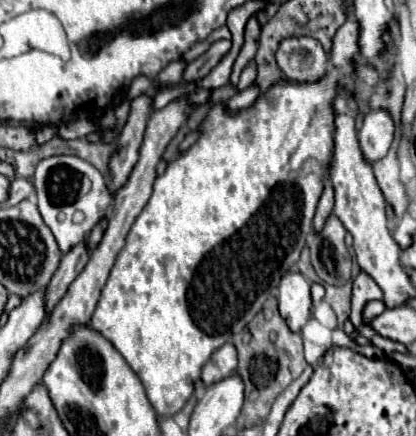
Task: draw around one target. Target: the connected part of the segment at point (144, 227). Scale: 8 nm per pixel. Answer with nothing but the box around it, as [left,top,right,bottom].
[89,16,369,418]

